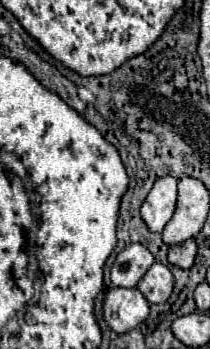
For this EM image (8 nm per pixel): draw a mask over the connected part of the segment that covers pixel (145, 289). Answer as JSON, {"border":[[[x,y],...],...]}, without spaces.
{"border":[[[154,262],[148,272],[142,276],[142,280],[138,282],[136,286],[142,296],[150,302],[150,304],[162,304],[170,298],[172,294],[172,288],[174,288],[174,278],[170,274],[170,270],[160,264],[160,262]]]}

